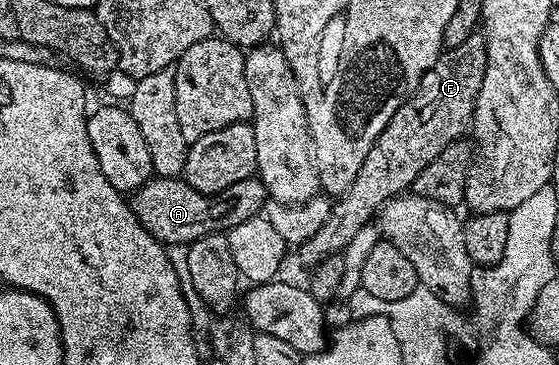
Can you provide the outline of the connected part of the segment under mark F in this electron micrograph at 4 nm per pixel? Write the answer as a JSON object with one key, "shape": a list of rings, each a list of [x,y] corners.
{"shape":[[[479,30],[469,34],[461,46],[439,53],[437,62],[433,62],[431,69],[421,78],[415,93],[399,107],[393,118],[389,118],[389,126],[385,126],[377,142],[373,142],[373,150],[369,150],[361,170],[357,170],[353,186],[332,203],[329,218],[315,229],[313,238],[298,245],[297,252],[308,260],[308,265],[314,266],[327,256],[342,254],[349,242],[353,242],[357,230],[370,223],[383,205],[404,195],[417,174],[421,174],[421,170],[425,170],[425,166],[429,166],[449,142],[462,140],[468,135],[475,118],[477,94],[481,82],[485,82],[486,61],[485,38]]]}

